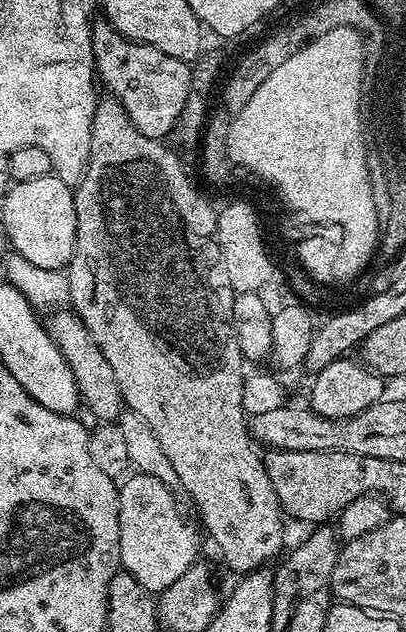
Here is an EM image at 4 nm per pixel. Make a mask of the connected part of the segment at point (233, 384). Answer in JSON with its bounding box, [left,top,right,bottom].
[67,98,286,573]

